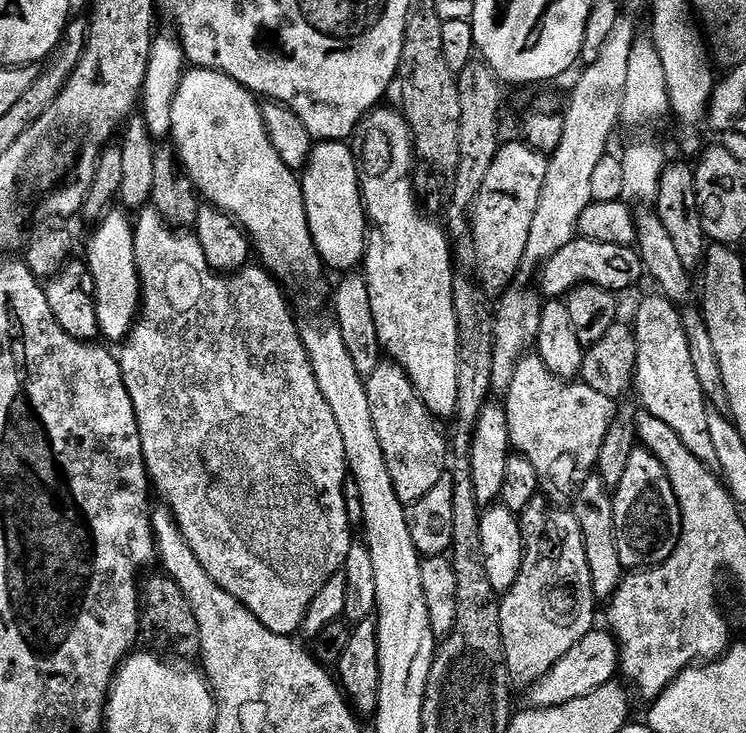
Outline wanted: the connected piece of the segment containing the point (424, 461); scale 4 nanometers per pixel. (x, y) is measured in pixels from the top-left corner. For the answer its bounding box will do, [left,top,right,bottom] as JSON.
[366,362,450,506]

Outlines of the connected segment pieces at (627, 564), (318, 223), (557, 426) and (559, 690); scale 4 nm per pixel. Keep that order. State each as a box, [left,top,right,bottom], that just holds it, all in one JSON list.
[[612,446,682,570],[302,140,368,274],[502,354,618,505],[527,631,620,708]]

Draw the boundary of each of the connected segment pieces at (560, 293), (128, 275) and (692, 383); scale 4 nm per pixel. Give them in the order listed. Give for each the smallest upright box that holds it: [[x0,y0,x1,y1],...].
[[539,238,642,298],[86,210,140,342],[634,294,715,465]]

